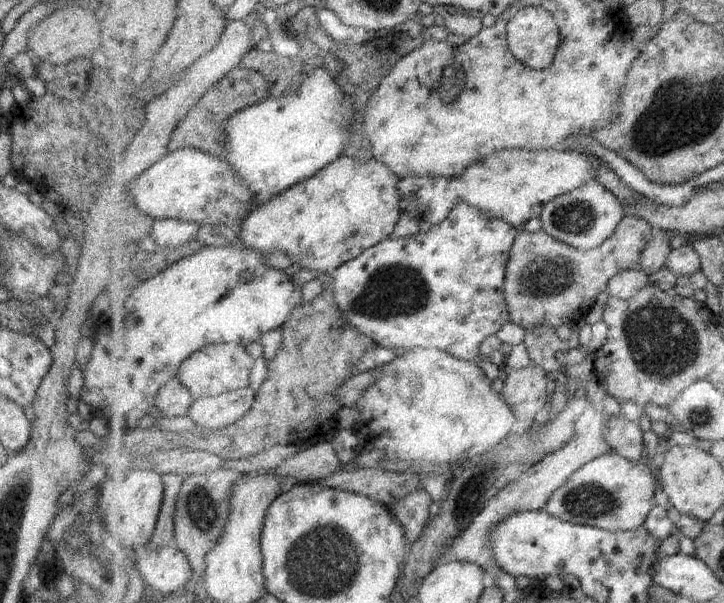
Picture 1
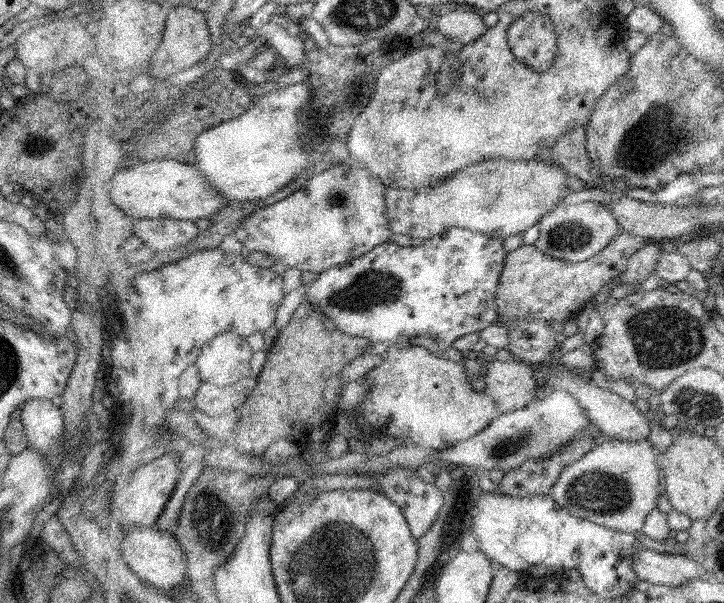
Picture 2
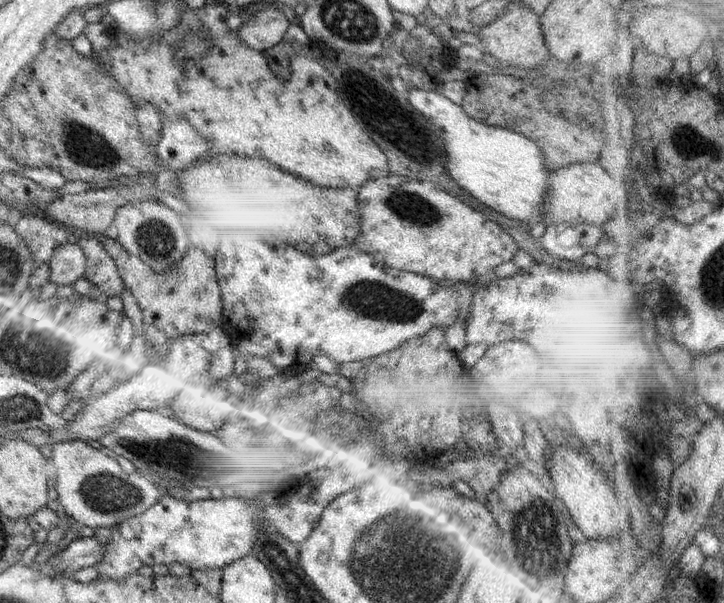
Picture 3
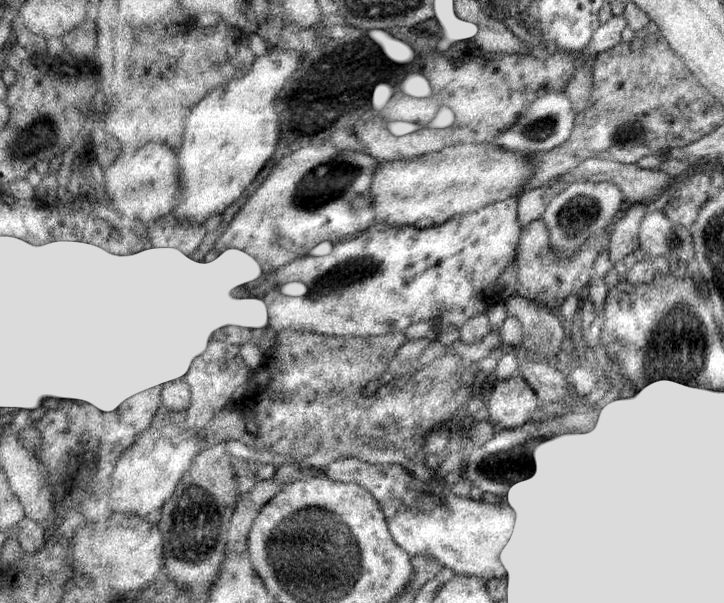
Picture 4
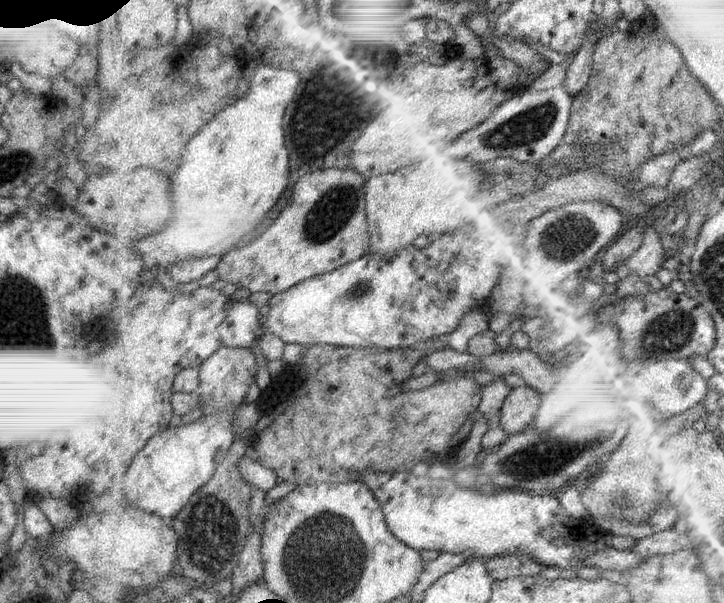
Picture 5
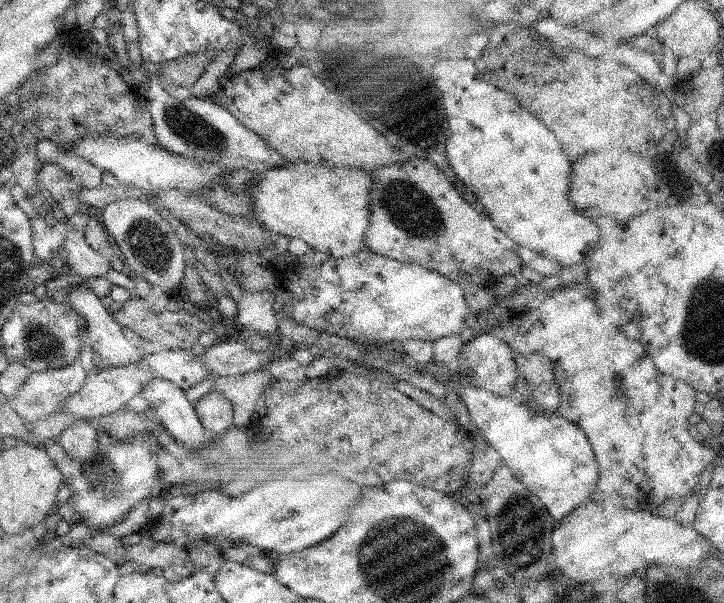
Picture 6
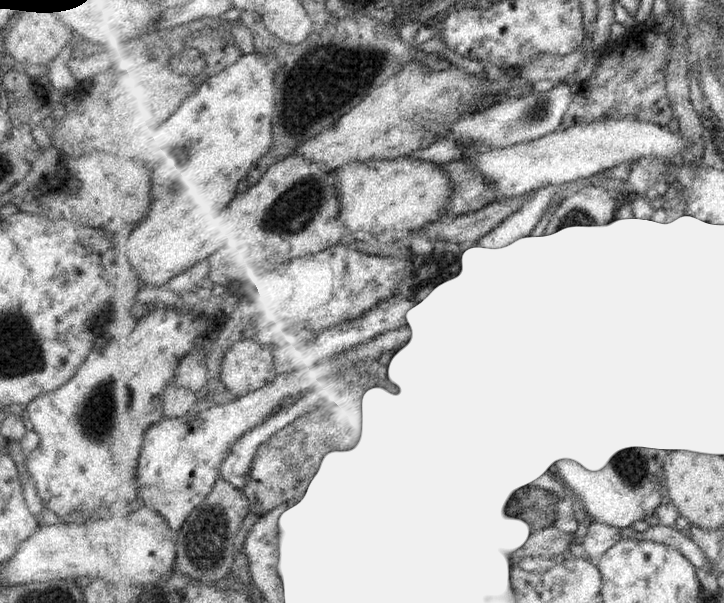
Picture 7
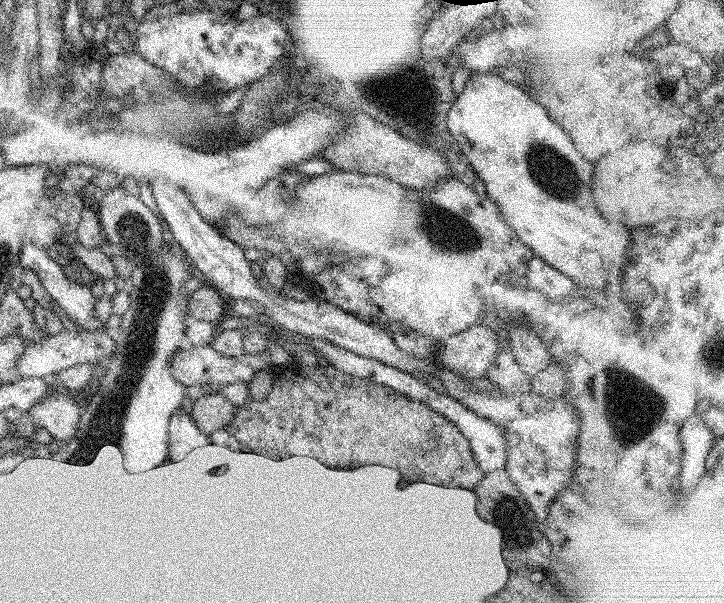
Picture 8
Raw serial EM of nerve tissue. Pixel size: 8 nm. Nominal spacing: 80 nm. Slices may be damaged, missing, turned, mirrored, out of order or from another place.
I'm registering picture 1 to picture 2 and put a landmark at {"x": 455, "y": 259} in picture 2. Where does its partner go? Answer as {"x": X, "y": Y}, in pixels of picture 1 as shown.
{"x": 466, "y": 246}

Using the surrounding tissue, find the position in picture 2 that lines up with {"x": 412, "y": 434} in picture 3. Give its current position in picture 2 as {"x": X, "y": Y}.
{"x": 315, "y": 423}

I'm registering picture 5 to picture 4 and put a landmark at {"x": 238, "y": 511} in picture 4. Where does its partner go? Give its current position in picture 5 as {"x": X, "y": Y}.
{"x": 254, "y": 519}

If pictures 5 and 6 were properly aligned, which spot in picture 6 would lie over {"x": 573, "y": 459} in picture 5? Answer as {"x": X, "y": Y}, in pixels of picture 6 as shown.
{"x": 154, "y": 459}

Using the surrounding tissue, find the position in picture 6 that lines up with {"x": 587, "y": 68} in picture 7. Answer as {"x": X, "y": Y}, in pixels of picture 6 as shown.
{"x": 131, "y": 77}

